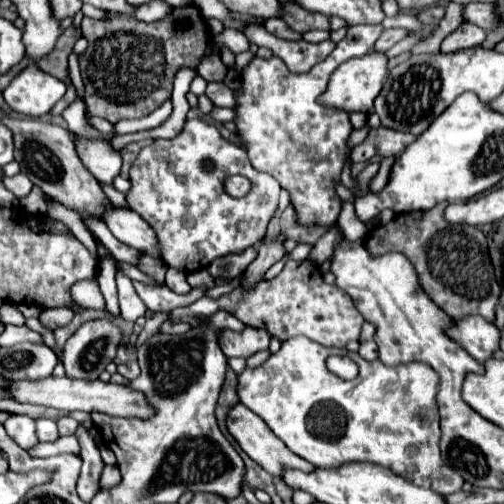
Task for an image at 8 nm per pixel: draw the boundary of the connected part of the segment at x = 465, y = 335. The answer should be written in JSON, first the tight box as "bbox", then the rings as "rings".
{"bbox":[448,315,500,363],"rings":[[[478,315],[454,321],[454,327],[448,331],[448,335],[480,363],[486,363],[486,359],[500,349],[500,329]]]}

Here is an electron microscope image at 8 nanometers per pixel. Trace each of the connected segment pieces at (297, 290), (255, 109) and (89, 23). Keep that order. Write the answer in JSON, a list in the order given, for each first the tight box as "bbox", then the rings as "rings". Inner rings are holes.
[{"bbox":[170,261,364,349],"rings":[[[308,261],[286,263],[280,275],[276,275],[270,281],[256,283],[256,287],[250,291],[234,289],[226,297],[220,299],[202,297],[188,307],[174,309],[170,313],[170,321],[188,319],[196,315],[208,317],[218,309],[236,313],[236,317],[242,319],[248,327],[264,329],[268,335],[278,337],[280,341],[304,335],[324,347],[338,347],[338,349],[346,347],[348,341],[356,341],[360,337],[360,329],[364,323],[362,315],[358,315],[356,307],[352,307],[352,299],[336,285],[326,285],[318,269]]]},{"bbox":[234,25,382,227],"rings":[[[382,25],[348,27],[346,37],[336,45],[336,49],[306,73],[290,73],[278,57],[254,57],[240,75],[242,87],[234,95],[236,135],[246,149],[250,163],[258,171],[276,177],[280,187],[290,193],[296,223],[302,227],[338,227],[342,199],[336,195],[336,185],[340,183],[344,163],[348,161],[348,139],[354,131],[346,111],[322,107],[318,97],[326,91],[330,75],[344,61],[364,57],[374,49],[382,31]]]},{"bbox":[78,5,210,123],"rings":[[[194,5],[176,7],[170,17],[154,23],[144,23],[118,13],[112,13],[108,21],[84,17],[82,35],[88,39],[88,49],[78,55],[84,101],[88,113],[108,119],[110,123],[138,119],[158,109],[170,99],[176,71],[182,65],[196,67],[210,41],[208,27]]]}]

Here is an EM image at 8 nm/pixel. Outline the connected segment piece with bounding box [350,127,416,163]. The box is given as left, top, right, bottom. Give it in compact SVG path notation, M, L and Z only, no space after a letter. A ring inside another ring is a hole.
M378 127L378 129L370 129L370 135L352 149L350 159L352 163L360 163L360 161L368 161L374 155L380 157L396 157L398 153L402 153L416 137L410 133L400 133L394 129L386 129L386 127Z

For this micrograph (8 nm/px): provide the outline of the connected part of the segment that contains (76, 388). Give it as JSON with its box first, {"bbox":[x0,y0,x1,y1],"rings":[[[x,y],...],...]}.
{"bbox":[8,377,154,419],"rings":[[[46,377],[40,381],[10,381],[8,385],[12,397],[20,403],[34,403],[34,405],[46,405],[54,409],[64,409],[64,411],[86,411],[86,413],[106,413],[106,415],[116,415],[116,417],[138,417],[138,419],[148,419],[154,415],[154,407],[146,403],[146,395],[140,391],[130,391],[128,385],[120,383],[104,383],[100,379],[96,381],[76,381],[76,379],[56,379],[56,377]]]}

